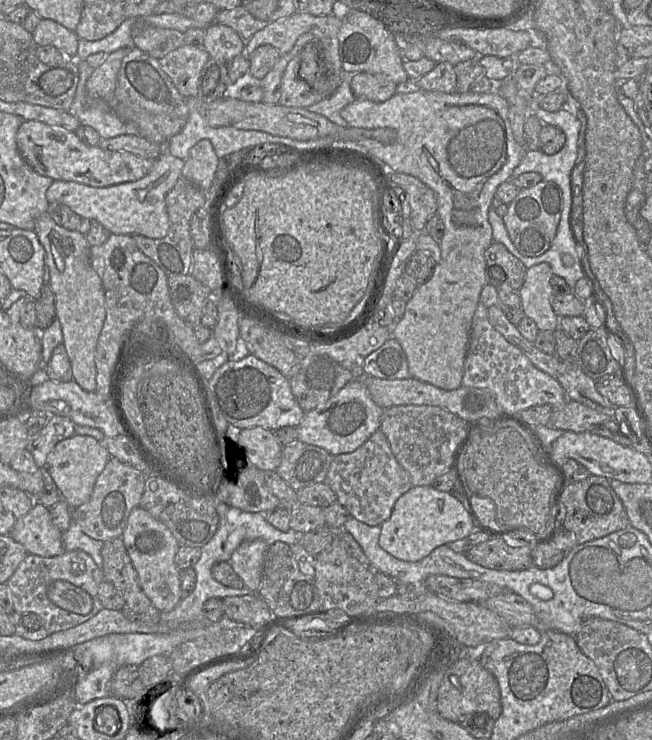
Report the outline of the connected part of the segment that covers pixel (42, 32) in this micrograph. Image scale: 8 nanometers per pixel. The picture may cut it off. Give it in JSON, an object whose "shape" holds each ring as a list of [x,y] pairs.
{"shape":[[[41,19],[33,32],[33,38],[39,46],[54,46],[66,57],[77,57],[78,37],[69,30],[51,19]]]}

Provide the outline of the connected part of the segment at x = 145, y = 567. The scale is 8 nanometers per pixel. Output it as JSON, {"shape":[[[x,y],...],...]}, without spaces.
{"shape":[[[139,506],[131,511],[121,538],[143,592],[160,612],[173,610],[182,599],[181,570],[175,563],[179,542],[162,522]]]}

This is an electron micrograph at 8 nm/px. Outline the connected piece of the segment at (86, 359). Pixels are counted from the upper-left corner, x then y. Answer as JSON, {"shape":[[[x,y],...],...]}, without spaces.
{"shape":[[[46,212],[35,221],[34,231],[45,249],[45,263],[49,268],[49,285],[55,297],[56,318],[62,328],[73,380],[87,392],[96,390],[95,353],[105,317],[105,291],[102,280],[90,263],[91,246],[85,235],[58,225]]]}

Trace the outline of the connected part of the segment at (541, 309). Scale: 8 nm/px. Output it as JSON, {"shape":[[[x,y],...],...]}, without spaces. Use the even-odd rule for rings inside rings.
{"shape":[[[548,263],[527,268],[525,281],[518,291],[525,316],[531,318],[539,330],[550,332],[554,332],[560,325],[560,318],[551,305],[554,292],[550,280],[553,275]]]}

